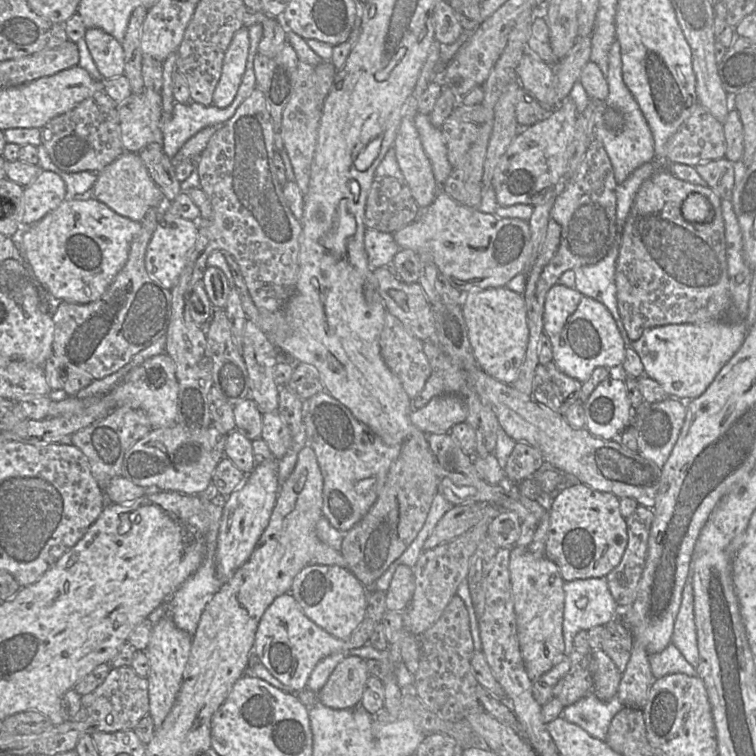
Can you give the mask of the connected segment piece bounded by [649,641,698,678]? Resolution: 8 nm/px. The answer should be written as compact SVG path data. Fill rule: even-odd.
M672 641L662 651L649 654L649 662L655 678L672 673L698 676L697 669L684 658Z

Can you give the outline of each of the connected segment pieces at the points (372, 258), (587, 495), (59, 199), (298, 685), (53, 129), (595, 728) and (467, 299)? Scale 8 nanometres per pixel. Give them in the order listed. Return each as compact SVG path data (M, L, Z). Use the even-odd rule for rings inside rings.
M366 228L364 246L367 253L368 265L373 270L378 267L390 267L393 258L400 251L393 233L380 232Z
M571 483L554 494L549 513L545 556L556 563L565 581L604 577L620 563L628 543L628 532L617 496L584 483Z
M41 170L23 192L21 227L29 227L67 199L64 180L55 172Z
M288 592L275 598L261 616L255 633L253 655L273 677L292 692L299 692L306 689L311 672L325 657L338 652L347 653L367 644L376 623L380 622L365 617L347 639L336 638L312 622Z
M97 92L72 110L51 119L40 129L41 143L52 162L69 173L100 172L125 150L121 141L118 105L106 92Z
M590 691L576 703L564 707L562 716L582 727L591 736L606 741L611 721L623 706L617 694L603 702Z
M506 286L471 291L463 296L462 309L478 366L489 376L512 385L520 374L529 340L523 295Z

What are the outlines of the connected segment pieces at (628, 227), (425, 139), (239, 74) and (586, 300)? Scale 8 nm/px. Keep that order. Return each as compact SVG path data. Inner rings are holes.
M666 168L657 170L640 186L622 230L615 274L618 309L631 340L638 340L648 329L667 324L738 321L731 301L721 200L709 186L680 180ZM691 193L702 194L710 201L714 209L711 221L690 223L683 218L681 206Z
M418 112L414 122L423 150L431 162L434 177L438 185L443 186L453 171L448 160L446 139L441 128L431 123L429 115Z
M242 27L225 52L221 77L213 93L214 106L226 108L234 100L245 72L249 45L248 28Z
M555 284L544 304L544 334L552 344L553 362L564 374L586 382L597 367L618 369L625 360L626 344L609 310L575 288Z

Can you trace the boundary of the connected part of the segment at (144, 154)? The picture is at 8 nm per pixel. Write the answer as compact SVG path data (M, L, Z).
M155 142L150 143L138 152L150 177L161 189L165 201L174 200L181 190L181 182L175 174L175 166L163 151L163 147Z

